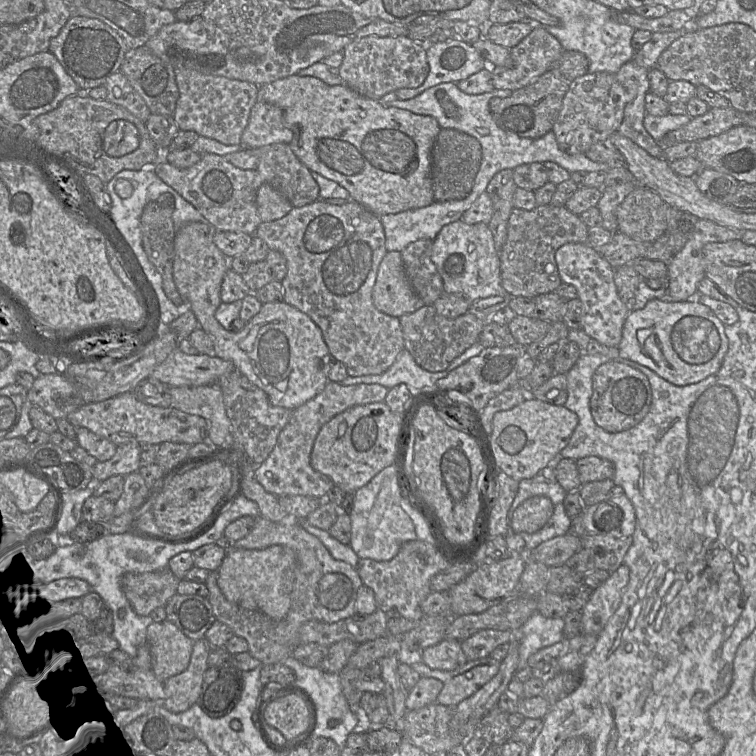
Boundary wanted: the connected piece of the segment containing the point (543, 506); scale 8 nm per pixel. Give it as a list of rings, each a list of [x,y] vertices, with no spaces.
[[[545,496],[525,499],[513,512],[509,530],[515,533],[533,534],[540,530],[551,518],[554,504]]]

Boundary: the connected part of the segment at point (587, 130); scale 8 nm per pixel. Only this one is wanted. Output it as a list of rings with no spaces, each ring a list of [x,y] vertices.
[[[587,73],[575,79],[570,83],[552,129],[559,148],[570,155],[586,154],[595,143],[610,139],[619,130],[628,102],[629,94],[615,74]]]

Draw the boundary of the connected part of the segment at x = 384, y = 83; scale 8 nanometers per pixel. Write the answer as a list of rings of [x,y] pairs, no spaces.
[[[364,36],[343,50],[339,75],[345,85],[358,94],[379,101],[384,95],[402,88],[417,88],[429,74],[426,48],[407,36]]]

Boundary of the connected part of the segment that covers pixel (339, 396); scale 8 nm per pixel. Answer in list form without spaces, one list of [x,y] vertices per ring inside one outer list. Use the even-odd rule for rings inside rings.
[[[328,382],[321,393],[293,410],[267,459],[255,466],[256,480],[267,492],[277,497],[303,495],[325,500],[334,483],[330,477],[317,472],[311,466],[311,452],[320,429],[333,417],[353,406],[384,402],[388,390],[378,384],[342,386],[336,382]]]

